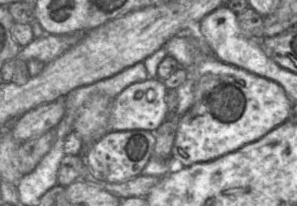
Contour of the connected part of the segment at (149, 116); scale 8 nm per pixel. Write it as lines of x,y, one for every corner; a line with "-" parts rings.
148,78
143,82
134,83
125,88
113,99
108,122
109,132
128,130
155,131
167,118
166,93
167,88
163,80
159,78

